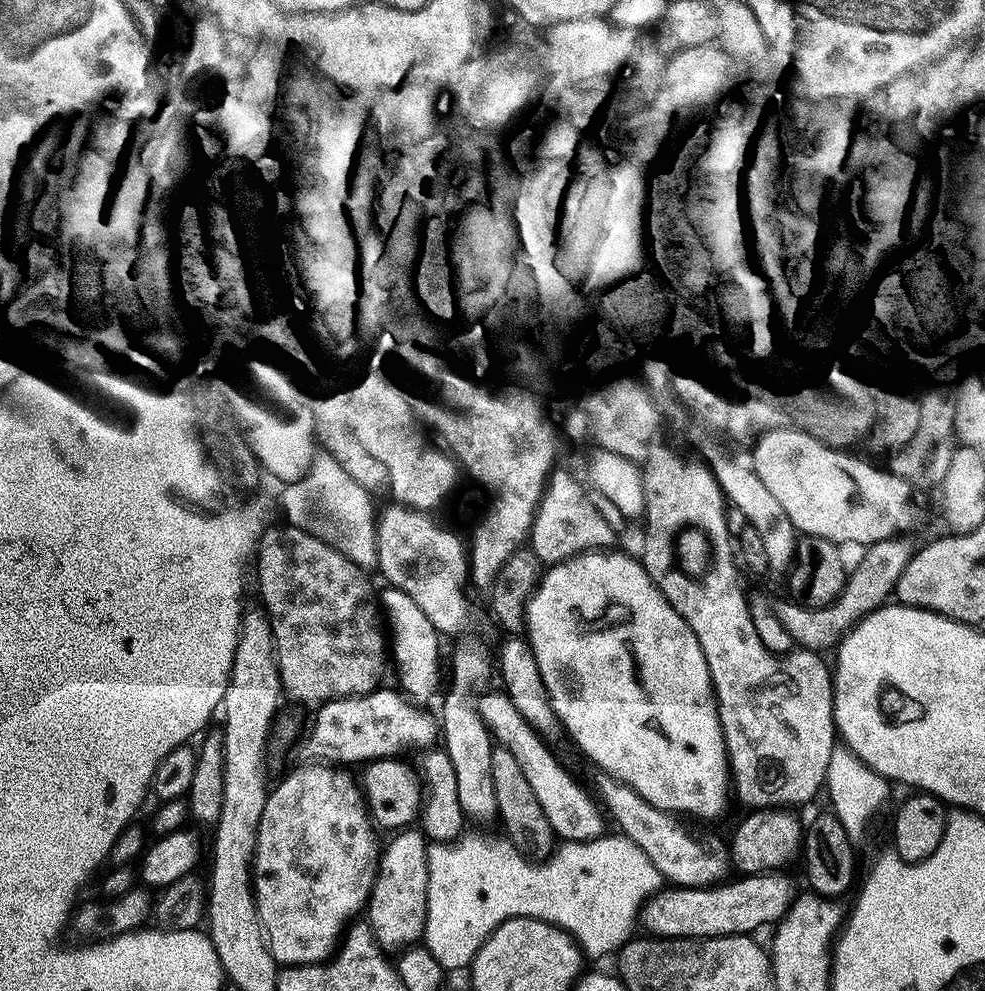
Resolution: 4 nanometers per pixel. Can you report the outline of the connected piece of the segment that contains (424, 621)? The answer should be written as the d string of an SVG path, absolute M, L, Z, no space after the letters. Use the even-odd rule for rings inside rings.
M391 586L385 587L385 592L379 593L378 600L382 605L383 611L388 611L388 616L392 619L392 640L390 636L390 648L396 651L396 668L400 671L400 684L405 696L411 698L417 705L427 705L427 700L436 692L436 673L440 670L440 643L441 637L438 635L436 627L422 614L421 608L414 603L414 598L406 594L401 588Z

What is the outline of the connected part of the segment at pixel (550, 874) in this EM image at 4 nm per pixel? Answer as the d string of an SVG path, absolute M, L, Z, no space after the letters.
M462 834L450 844L427 845L428 901L426 902L423 943L446 970L467 969L486 938L498 925L515 916L525 916L553 924L571 934L585 957L619 953L630 938L628 927L649 896L661 891L660 871L644 851L623 834L605 835L598 840L566 840L547 860L533 862L503 835L468 836Z

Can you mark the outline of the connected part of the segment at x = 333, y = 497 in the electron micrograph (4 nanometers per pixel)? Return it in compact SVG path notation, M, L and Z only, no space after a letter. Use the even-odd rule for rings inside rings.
M323 450L319 451L306 475L293 483L283 485L280 491L282 491L280 506L288 524L293 520L309 519L310 508L314 504L320 504L342 526L344 540L338 544L341 553L366 572L373 571L378 566L376 540L378 510L376 505L374 506L375 499L368 489L350 477L333 455Z

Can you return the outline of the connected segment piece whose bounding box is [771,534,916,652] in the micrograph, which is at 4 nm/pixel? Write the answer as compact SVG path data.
M897 534L867 545L864 556L856 568L849 571L848 579L844 581L844 589L836 601L821 608L810 608L796 600L774 600L771 605L778 622L790 634L797 647L812 651L831 649L849 629L874 609L883 607L893 595L902 570L916 551L916 544L908 538L909 535Z

